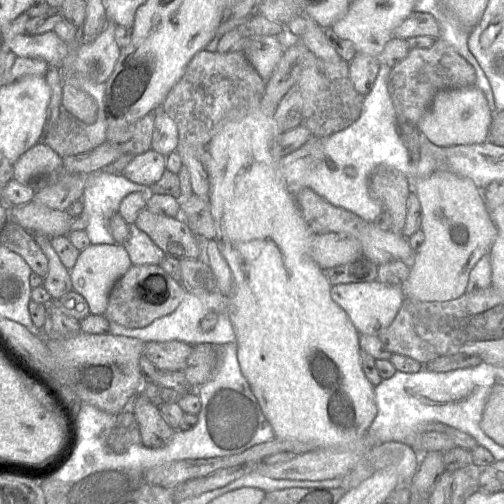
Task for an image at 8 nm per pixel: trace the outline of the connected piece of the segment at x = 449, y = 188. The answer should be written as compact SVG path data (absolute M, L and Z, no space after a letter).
M435 171L412 181L412 192L421 204L421 230L424 242L418 252L404 285L404 295L419 302L449 301L466 292L469 274L478 260L489 253L496 238L497 228L487 209L484 195L474 182L449 171Z

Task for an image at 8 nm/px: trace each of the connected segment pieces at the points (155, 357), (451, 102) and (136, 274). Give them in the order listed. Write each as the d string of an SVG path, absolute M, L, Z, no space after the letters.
M177 340L145 343L143 354L157 370L183 370L192 346Z
M473 86L438 92L416 127L431 143L449 147L486 142L491 121L492 113L485 95L477 86Z
M132 264L111 289L103 315L109 322L129 329L144 328L154 320L172 313L179 306L186 292L182 284L174 280L160 265Z

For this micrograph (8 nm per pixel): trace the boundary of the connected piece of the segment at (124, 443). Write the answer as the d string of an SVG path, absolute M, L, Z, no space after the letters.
M122 410L116 414L113 425L102 431L103 446L115 454L123 453L140 442L139 425L131 410Z

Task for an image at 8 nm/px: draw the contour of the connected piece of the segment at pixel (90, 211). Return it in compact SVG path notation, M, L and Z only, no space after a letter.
M100 171L87 174L87 184L82 196L87 226L84 229L91 244L117 243L108 230L108 220L118 212L121 200L133 192L145 192L143 185L133 183L121 173Z

